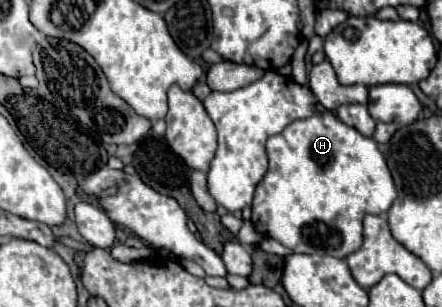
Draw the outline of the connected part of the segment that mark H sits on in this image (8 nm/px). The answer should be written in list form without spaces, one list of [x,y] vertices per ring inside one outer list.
[[[321,110],[309,118],[291,122],[281,134],[267,140],[265,150],[269,158],[269,168],[263,180],[257,184],[251,222],[259,232],[279,240],[293,252],[329,254],[335,258],[349,256],[353,250],[361,248],[363,216],[387,212],[397,198],[397,190],[389,174],[387,162],[379,152],[375,140],[359,134],[351,126],[345,126],[329,110]]]

